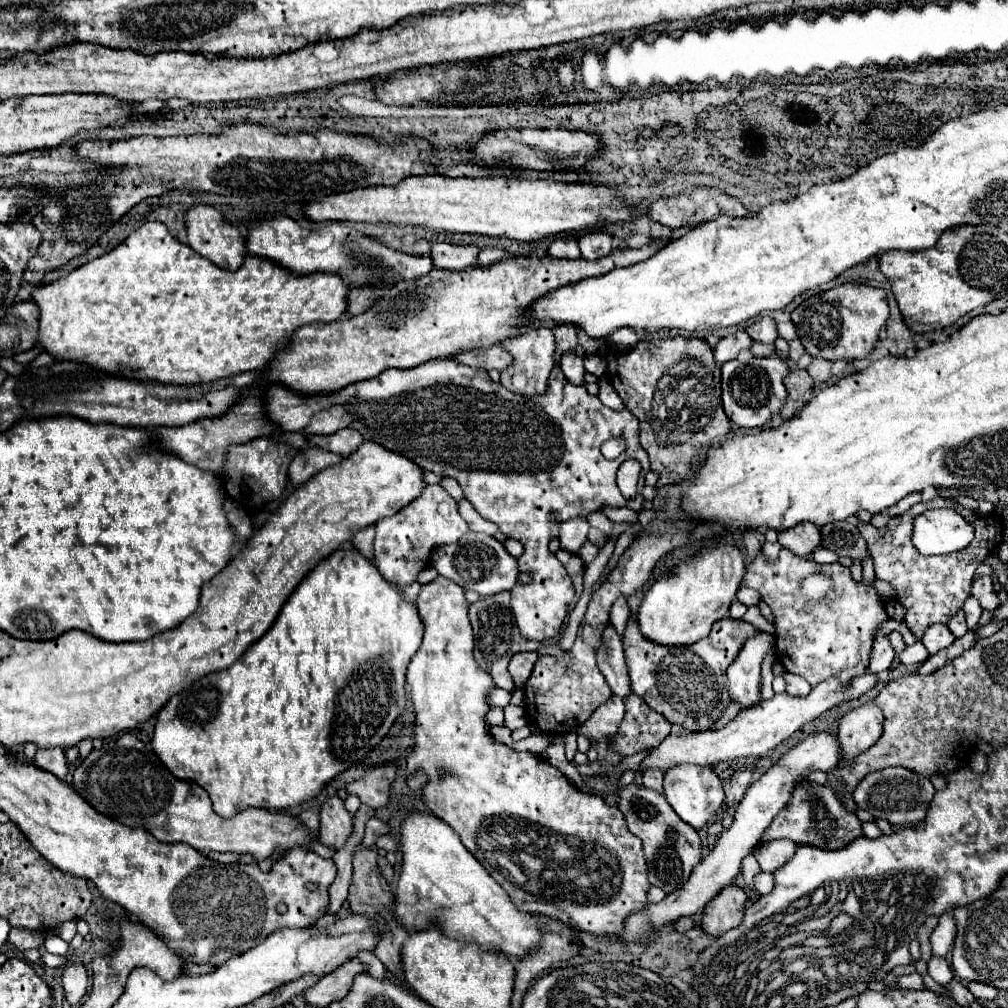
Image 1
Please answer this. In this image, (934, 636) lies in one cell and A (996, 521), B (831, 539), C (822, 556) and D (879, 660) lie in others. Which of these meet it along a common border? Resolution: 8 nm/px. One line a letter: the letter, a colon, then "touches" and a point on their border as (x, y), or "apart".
A: touches (931, 625)
B: apart
C: apart
D: apart

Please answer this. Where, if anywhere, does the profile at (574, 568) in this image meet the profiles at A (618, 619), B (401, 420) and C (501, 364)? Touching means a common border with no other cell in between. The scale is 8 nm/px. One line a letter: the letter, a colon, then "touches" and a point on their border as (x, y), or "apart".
A: apart
B: touches (564, 567)
C: apart

